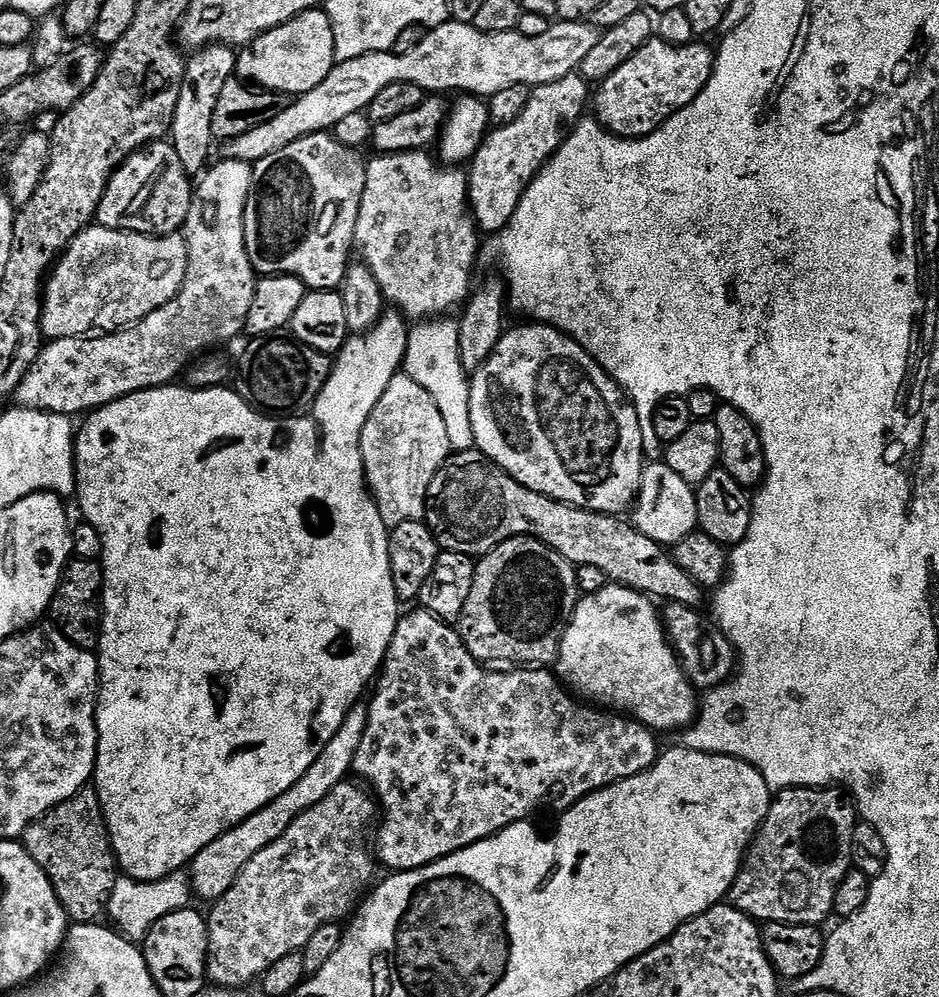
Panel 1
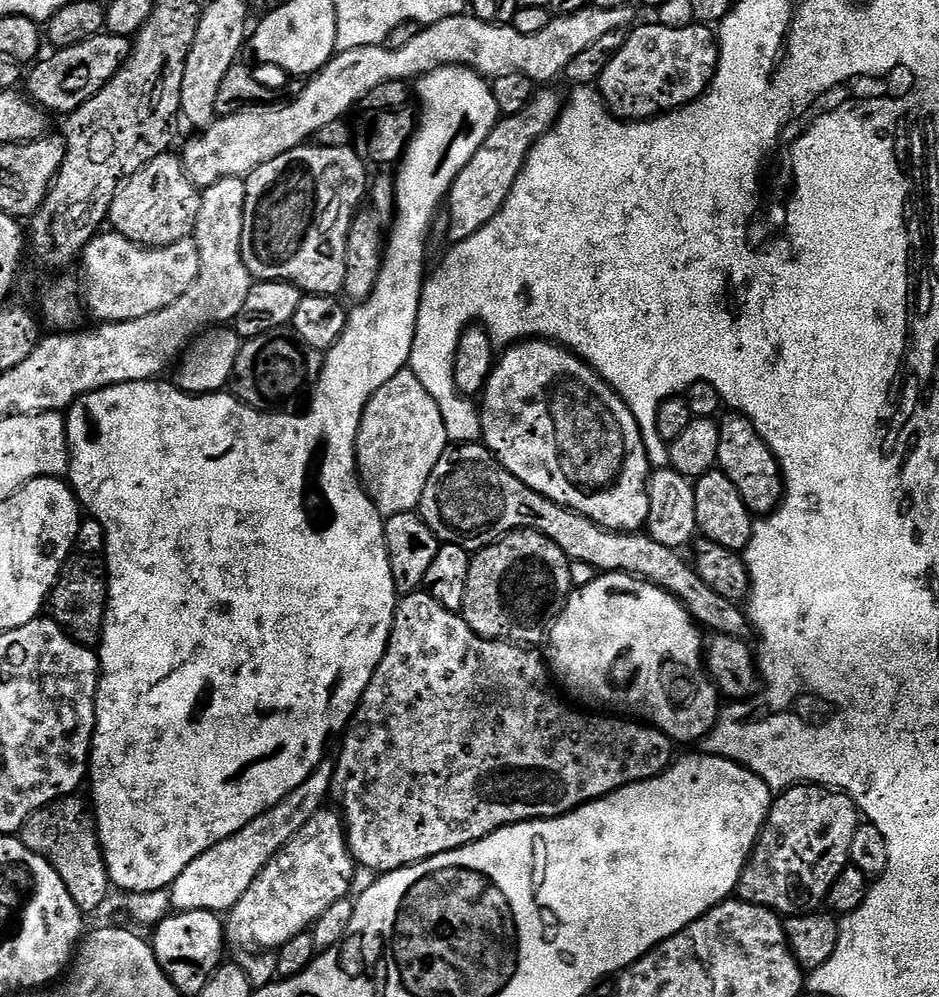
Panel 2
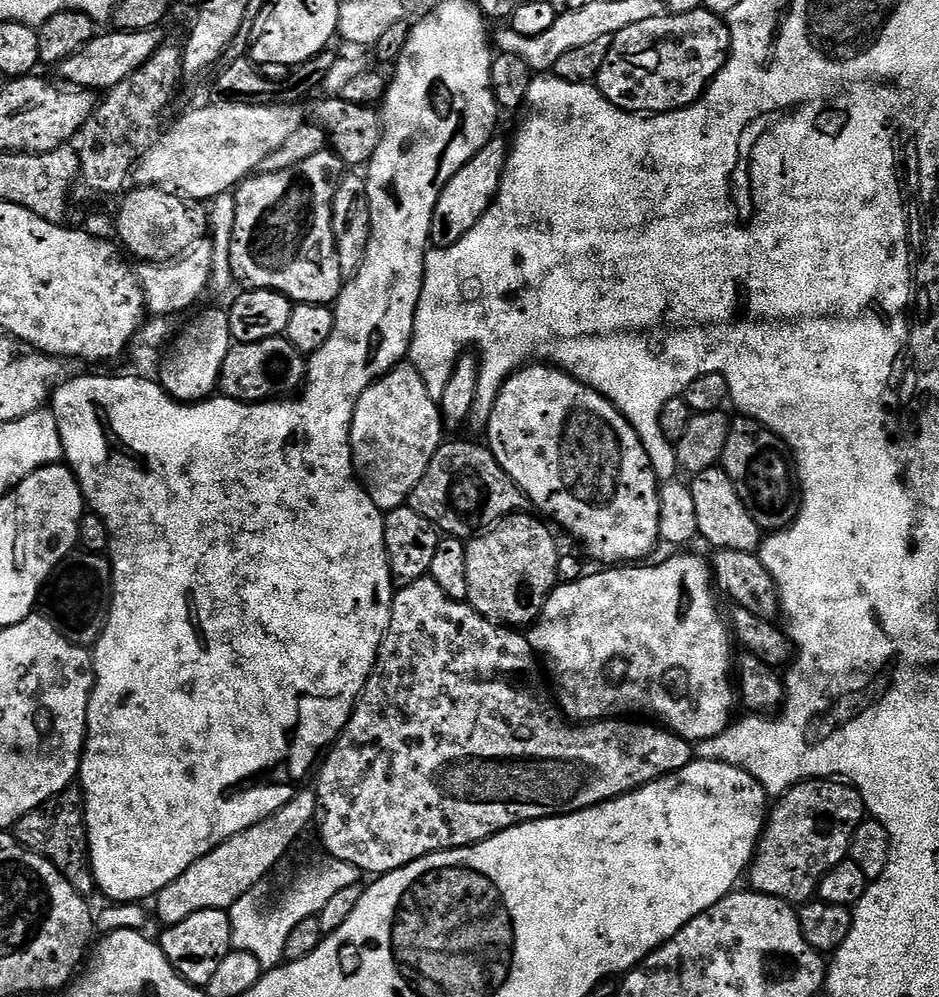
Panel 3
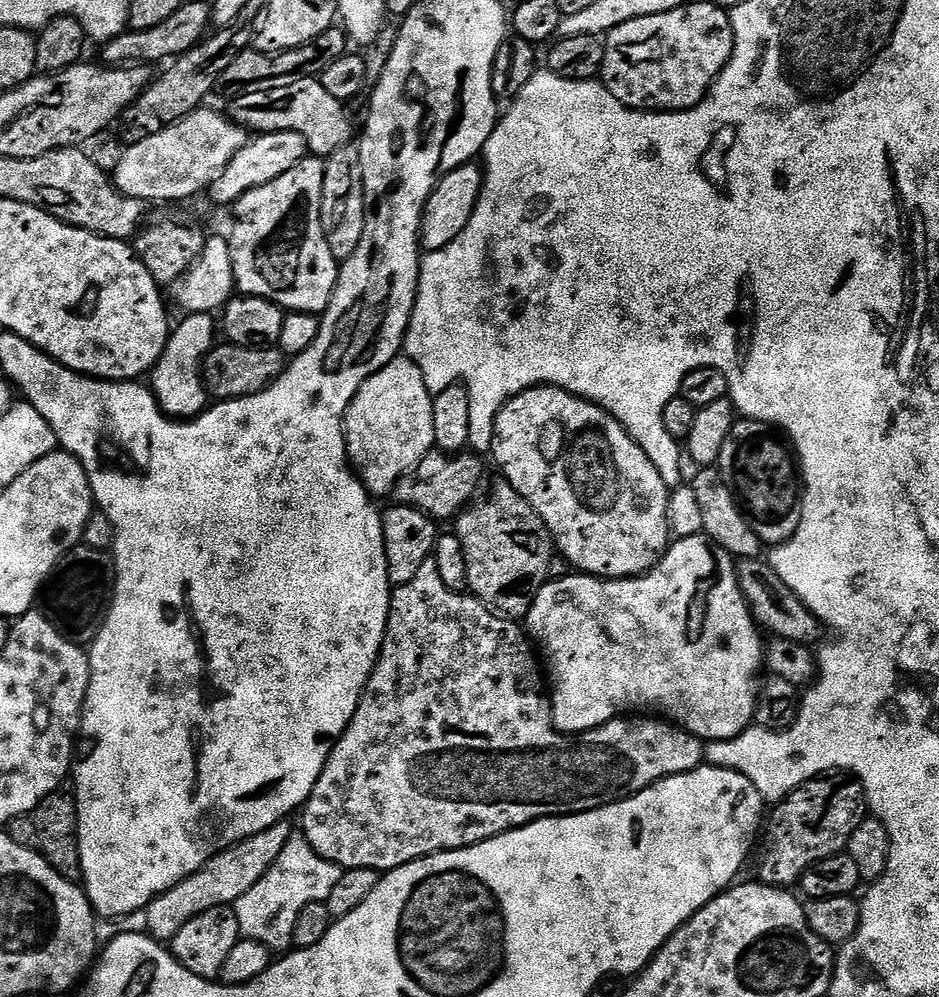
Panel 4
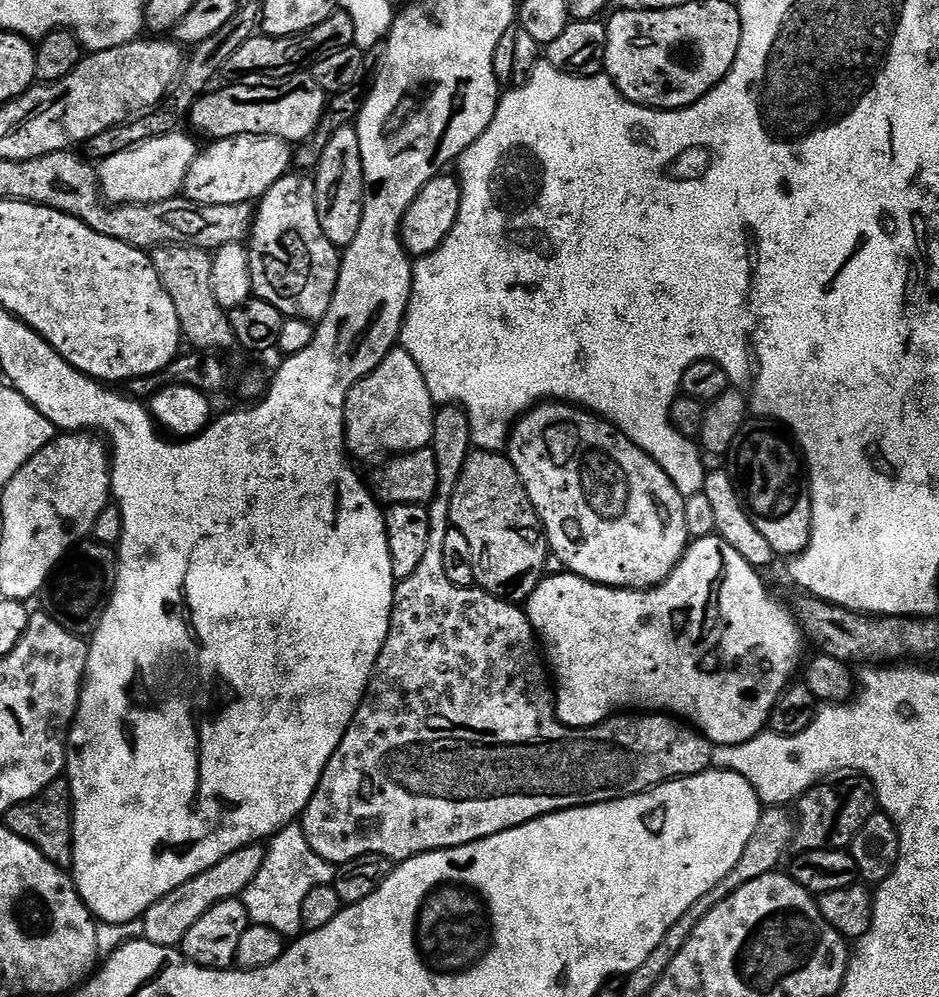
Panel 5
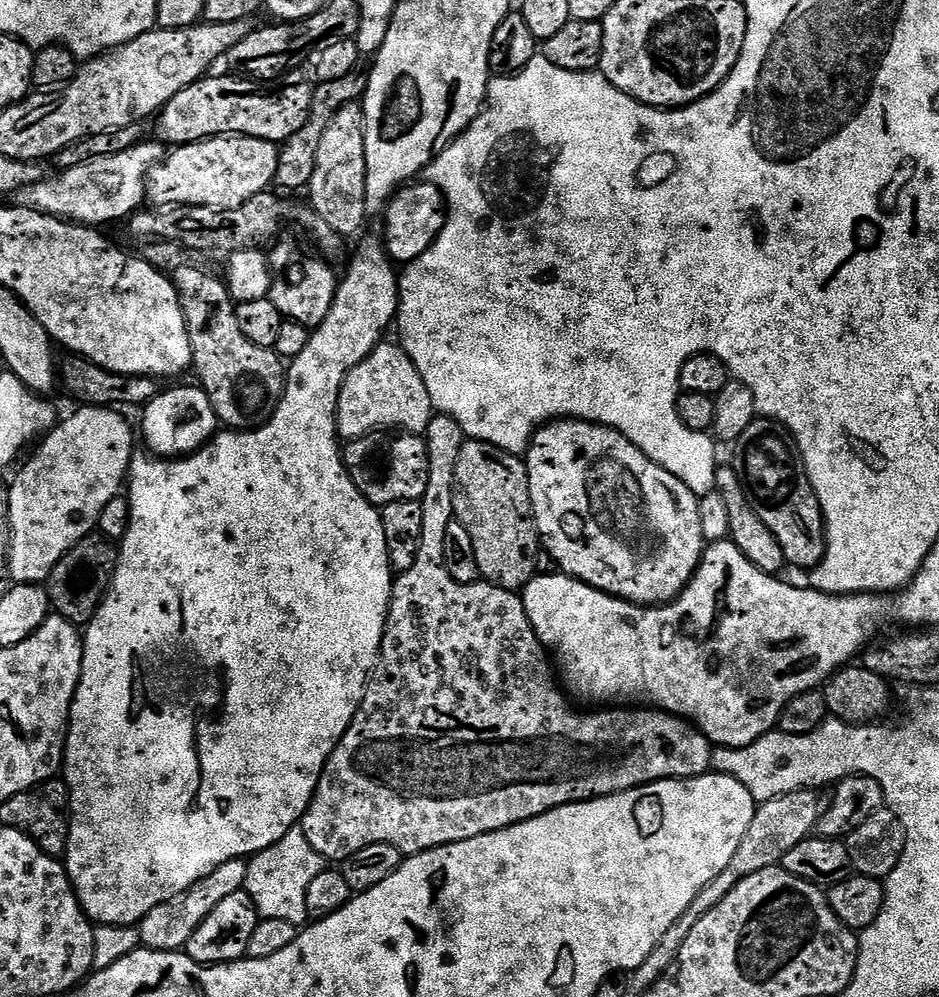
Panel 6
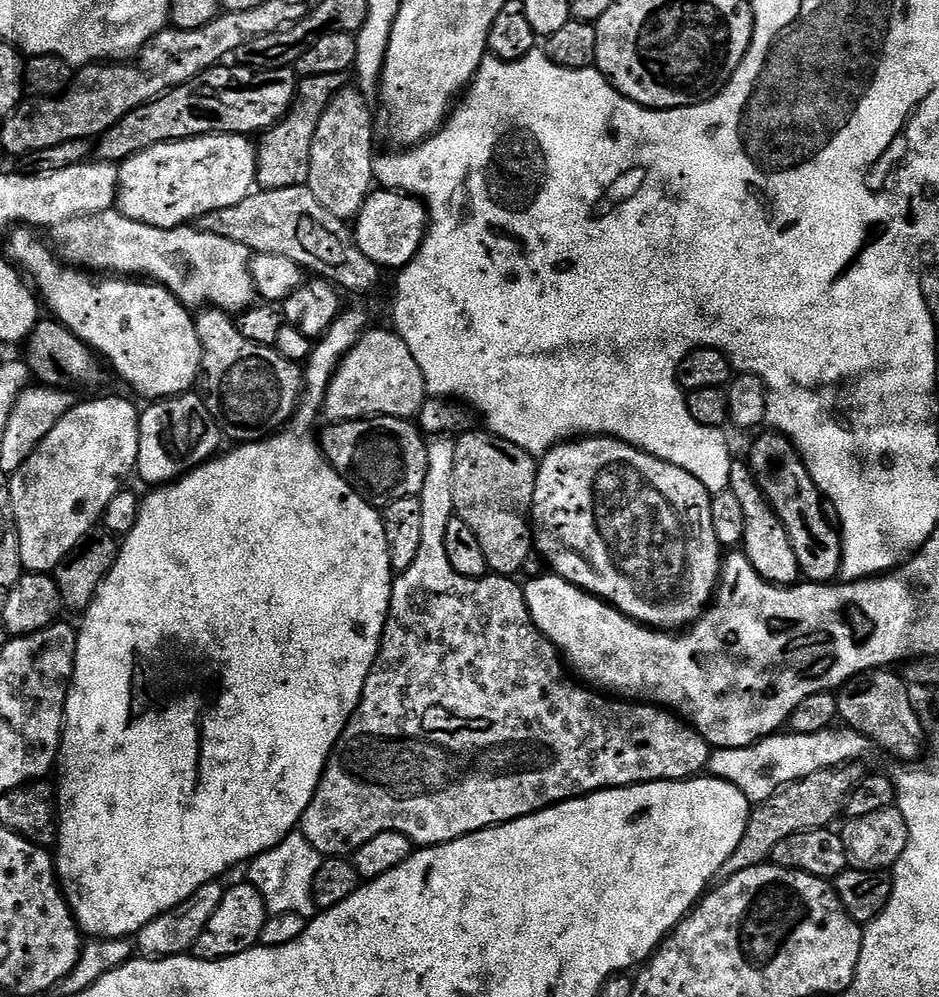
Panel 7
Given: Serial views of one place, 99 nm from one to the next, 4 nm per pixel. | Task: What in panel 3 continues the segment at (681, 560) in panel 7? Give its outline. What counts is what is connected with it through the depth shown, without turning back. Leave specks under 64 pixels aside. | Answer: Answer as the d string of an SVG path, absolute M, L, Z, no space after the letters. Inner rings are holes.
M543 362L529 364L527 368L520 368L513 372L512 377L502 386L502 390L494 402L486 435L488 435L488 440L486 439L487 448L494 454L498 466L502 466L502 470L506 470L506 474L510 474L512 481L519 486L527 503L533 504L537 508L535 511L541 517L551 521L557 529L559 529L558 527L565 528L594 559L601 560L601 565L620 566L625 562L647 561L644 559L655 550L656 544L661 543L660 527L658 526L661 485L656 479L652 469L652 460L647 457L640 436L630 426L626 417L601 392L595 392L590 386L578 382L569 372L563 372L560 368L551 367Z

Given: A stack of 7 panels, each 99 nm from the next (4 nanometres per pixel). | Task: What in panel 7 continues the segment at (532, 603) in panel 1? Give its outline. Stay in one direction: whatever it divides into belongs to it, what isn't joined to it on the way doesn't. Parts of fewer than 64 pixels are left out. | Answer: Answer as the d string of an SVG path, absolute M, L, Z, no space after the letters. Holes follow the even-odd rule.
M468 430L455 437L454 516L466 522L482 546L489 573L515 577L522 573L526 556L534 551L534 529L530 523L537 457L492 435L487 430Z

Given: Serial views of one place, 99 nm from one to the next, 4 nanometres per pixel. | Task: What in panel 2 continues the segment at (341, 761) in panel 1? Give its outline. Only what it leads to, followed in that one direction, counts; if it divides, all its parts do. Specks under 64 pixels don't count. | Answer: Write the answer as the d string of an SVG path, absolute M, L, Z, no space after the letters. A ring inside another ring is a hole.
M331 759L321 760L320 765L310 774L310 778L306 778L302 786L286 794L282 802L254 818L254 822L242 826L238 834L230 834L230 838L218 842L218 846L210 846L206 854L194 858L194 862L190 862L190 866L186 866L186 870L182 870L182 874L178 874L178 878L172 883L170 889L172 908L177 912L190 910L206 910L217 914L231 912L238 898L242 898L242 894L250 890L254 878L262 874L270 858L274 858L274 854L278 854L282 846L290 843L298 834L298 830L302 830L302 826L306 826L306 822L314 818L314 814L321 812L327 805L324 803L329 803L335 773L336 765Z

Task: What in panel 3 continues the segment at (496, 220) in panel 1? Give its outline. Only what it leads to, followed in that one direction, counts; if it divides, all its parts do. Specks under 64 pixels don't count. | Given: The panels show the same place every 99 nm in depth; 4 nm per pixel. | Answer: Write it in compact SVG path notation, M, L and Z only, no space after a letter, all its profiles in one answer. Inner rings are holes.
M499 138L489 140L487 146L478 150L478 154L474 154L474 158L470 158L470 162L466 162L466 166L462 166L462 170L458 170L458 174L454 174L454 178L450 178L450 182L446 182L446 186L438 198L438 206L434 206L434 218L430 226L432 248L454 246L458 242L458 238L462 238L467 232L474 230L478 218L482 218L482 214L486 214L486 210L500 193L500 183L508 161L509 147L507 139L505 141L499 140Z

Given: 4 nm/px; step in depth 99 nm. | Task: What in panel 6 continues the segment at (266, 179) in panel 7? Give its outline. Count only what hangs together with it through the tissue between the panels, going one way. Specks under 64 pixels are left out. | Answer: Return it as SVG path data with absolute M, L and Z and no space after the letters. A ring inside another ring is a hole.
M360 70L346 74L346 78L337 78L334 82L322 82L315 85L312 94L312 116L306 118L306 124L302 126L302 130L298 130L298 134L285 140L280 148L275 178L277 185L281 184L284 188L307 189L310 178L314 178L314 158L318 158L318 145L322 142L322 134L326 126L330 126L330 118L334 118L334 114L338 114L342 106L357 103L367 88L367 75ZM317 120L320 121L316 124Z

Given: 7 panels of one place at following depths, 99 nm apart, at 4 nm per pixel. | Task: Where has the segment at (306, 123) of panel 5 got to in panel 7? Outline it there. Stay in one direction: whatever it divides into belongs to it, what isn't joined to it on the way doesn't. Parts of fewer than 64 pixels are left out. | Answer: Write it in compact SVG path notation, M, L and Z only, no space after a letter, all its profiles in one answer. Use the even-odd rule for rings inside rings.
M217 66L208 68L200 76L195 76L190 82L172 88L157 100L138 106L138 110L130 110L110 130L99 137L94 148L97 161L115 164L117 166L129 160L134 154L146 150L150 146L158 146L175 140L189 140L195 136L214 136L217 134L235 134L248 136L262 134L267 128L272 128L292 108L292 103L298 95L298 76L291 67L271 68L265 72L243 66Z

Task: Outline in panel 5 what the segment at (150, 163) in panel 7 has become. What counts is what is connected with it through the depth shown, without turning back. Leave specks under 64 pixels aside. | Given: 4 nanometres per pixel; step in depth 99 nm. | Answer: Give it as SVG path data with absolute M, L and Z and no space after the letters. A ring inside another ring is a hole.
M235 136L225 140L212 140L209 148L201 147L184 179L182 196L206 206L230 206L231 204L252 204L274 186L282 177L289 175L294 164L294 152L287 140L273 136Z

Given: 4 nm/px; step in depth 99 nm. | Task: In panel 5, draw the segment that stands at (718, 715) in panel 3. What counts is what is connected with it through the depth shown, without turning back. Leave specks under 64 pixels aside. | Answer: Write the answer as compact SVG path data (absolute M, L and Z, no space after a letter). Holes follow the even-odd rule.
M715 534L702 538L701 540L693 539L688 545L688 549L684 551L684 556L678 562L678 566L674 569L667 578L660 583L657 588L646 588L643 590L637 590L635 588L607 588L605 584L595 584L589 580L583 580L580 576L573 576L571 574L565 574L563 576L547 576L541 580L540 585L534 590L532 597L526 602L526 611L528 613L528 621L532 623L532 629L535 630L539 643L548 652L546 656L547 663L550 665L551 675L554 677L554 695L556 698L556 717L564 723L567 728L593 728L595 724L602 723L603 720L609 719L613 714L619 713L621 710L663 710L665 713L671 714L676 718L683 718L691 727L695 728L700 735L705 736L708 740L711 740L713 745L723 746L725 744L745 744L747 740L753 740L755 736L761 735L765 731L770 714L774 710L774 706L778 702L778 698L783 692L788 689L789 684L793 683L795 674L797 675L798 669L801 667L802 659L800 655L804 652L804 644L806 648L806 637L800 630L800 625L797 624L795 616L787 607L784 608L775 600L774 597L768 593L768 588L764 585L764 580L759 571L750 566L750 562L746 562L746 558L742 558L742 554L738 554L738 550L734 550L734 546L730 546L730 542L726 542L720 536Z

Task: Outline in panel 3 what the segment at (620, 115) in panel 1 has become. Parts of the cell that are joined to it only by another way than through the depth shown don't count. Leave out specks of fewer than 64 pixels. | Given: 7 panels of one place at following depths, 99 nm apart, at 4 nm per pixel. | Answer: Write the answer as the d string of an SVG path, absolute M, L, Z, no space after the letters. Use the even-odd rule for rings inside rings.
M701 7L692 13L665 14L658 18L649 18L646 22L637 22L635 26L626 26L626 30L616 33L612 37L610 54L606 54L606 62L602 62L602 70L594 83L611 104L627 112L675 112L678 108L690 107L704 95L714 77L724 69L731 50L732 35L727 23L707 8Z

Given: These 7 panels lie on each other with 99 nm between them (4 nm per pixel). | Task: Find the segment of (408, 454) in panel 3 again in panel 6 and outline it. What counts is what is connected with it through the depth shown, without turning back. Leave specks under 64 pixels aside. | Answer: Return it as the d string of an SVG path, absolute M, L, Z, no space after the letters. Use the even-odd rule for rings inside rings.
M381 342L365 360L358 362L358 366L346 374L338 394L336 430L339 439L344 442L381 430L424 434L428 431L433 415L430 393L414 362L410 362L399 343Z

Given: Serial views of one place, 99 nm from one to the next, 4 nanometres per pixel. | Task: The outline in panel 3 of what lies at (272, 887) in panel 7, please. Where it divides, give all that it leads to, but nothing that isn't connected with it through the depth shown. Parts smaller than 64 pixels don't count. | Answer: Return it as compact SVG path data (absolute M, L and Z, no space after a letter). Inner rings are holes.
M327 863L322 868L308 868L302 871L295 878L290 892L284 893L274 902L258 898L257 891L247 891L228 910L233 949L254 955L261 969L279 967L283 963L287 939L290 938L294 927L308 917L317 917L339 890L363 881L364 874L349 863Z

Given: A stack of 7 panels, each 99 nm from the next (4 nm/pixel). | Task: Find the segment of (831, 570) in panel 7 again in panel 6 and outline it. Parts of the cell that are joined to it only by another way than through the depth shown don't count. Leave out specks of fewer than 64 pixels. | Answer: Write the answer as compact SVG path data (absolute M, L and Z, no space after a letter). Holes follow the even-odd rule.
M757 418L753 424L746 426L742 438L734 442L736 448L732 452L730 466L738 474L742 490L758 518L766 525L766 530L778 538L778 546L782 546L785 565L811 570L819 566L828 549L828 539L824 533L824 515L820 509L818 498L814 494L814 486L804 469L800 458L800 450L796 440L788 429L782 427L777 420Z

